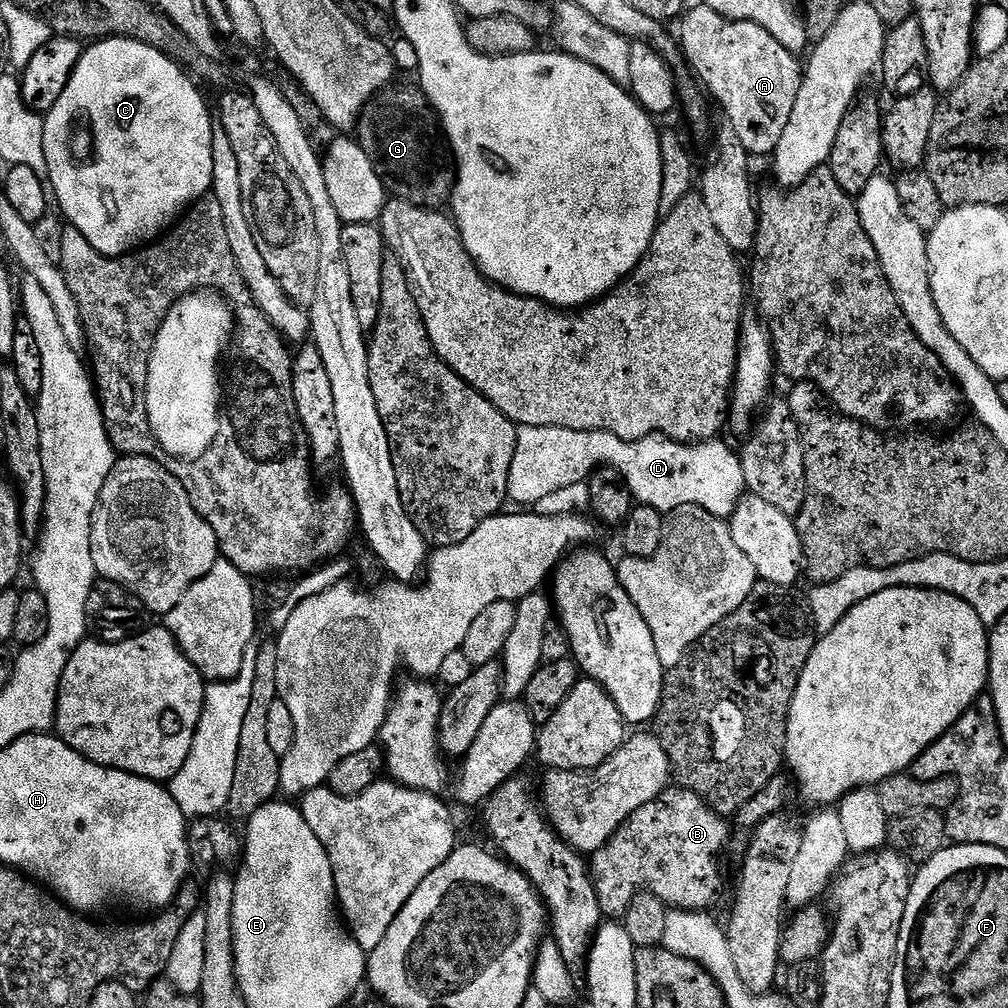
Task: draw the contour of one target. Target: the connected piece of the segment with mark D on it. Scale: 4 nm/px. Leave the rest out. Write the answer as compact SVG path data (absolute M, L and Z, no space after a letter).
M520 426L516 429L514 462L510 462L508 500L516 503L516 506L532 506L543 497L557 493L566 486L587 481L597 468L618 470L618 474L626 478L636 504L645 504L665 514L682 506L698 506L715 516L729 518L735 514L736 507L746 495L748 486L737 449L735 447L732 449L724 438L685 442L657 434L641 440L623 440L613 432L566 430L554 426Z

